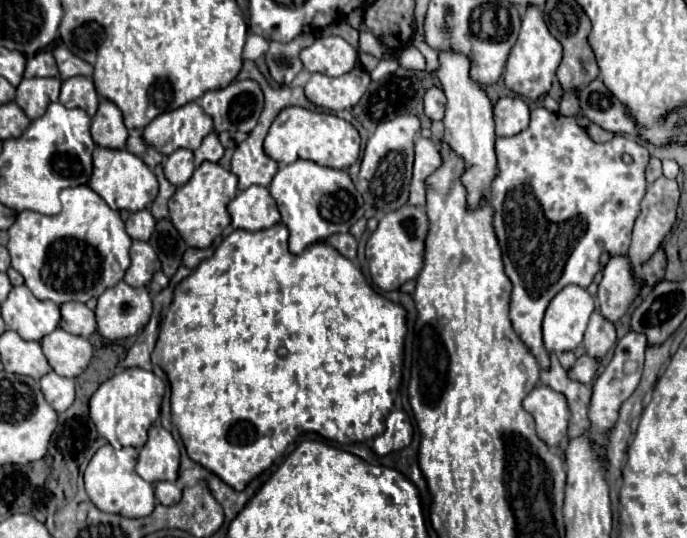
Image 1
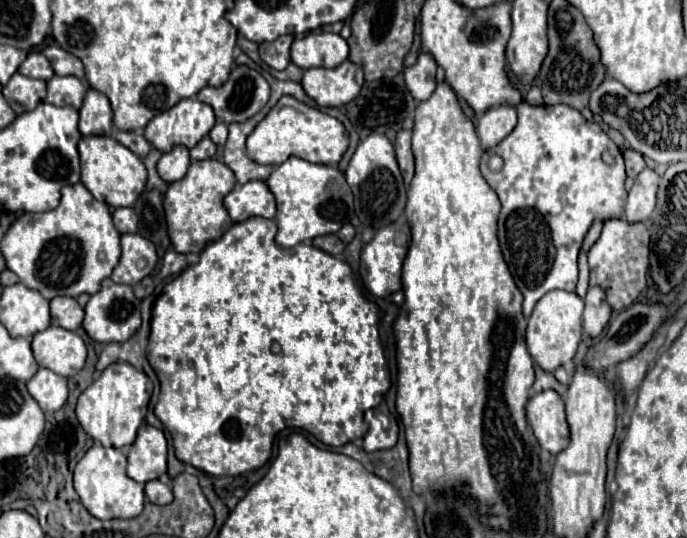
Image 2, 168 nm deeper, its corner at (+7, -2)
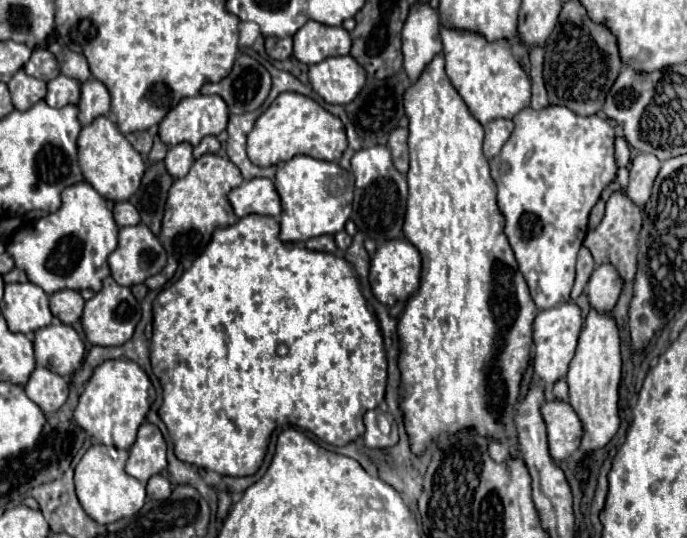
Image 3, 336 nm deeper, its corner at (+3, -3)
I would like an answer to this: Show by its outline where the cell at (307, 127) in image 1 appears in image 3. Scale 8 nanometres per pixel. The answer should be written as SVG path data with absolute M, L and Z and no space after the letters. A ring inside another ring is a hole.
M281 93L271 107L255 121L247 137L247 155L259 167L279 165L295 155L311 155L313 159L339 161L347 149L345 127L339 117L325 111L317 101L299 93Z

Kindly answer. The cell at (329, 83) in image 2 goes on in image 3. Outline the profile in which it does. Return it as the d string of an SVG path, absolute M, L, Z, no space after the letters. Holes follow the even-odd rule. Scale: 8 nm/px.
M329 57L309 67L313 91L331 105L351 103L365 85L365 69L351 57Z

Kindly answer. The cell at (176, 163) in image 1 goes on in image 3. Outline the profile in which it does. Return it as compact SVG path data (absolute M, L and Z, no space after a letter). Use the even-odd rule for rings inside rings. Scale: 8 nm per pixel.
M179 143L169 147L167 157L165 157L165 167L173 179L185 177L193 165L193 147L189 143Z

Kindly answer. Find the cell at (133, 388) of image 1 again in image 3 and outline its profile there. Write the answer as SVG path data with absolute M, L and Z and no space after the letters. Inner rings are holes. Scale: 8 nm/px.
M113 359L101 363L91 375L85 391L79 397L79 407L75 409L75 421L91 437L105 445L117 449L127 449L137 437L139 425L155 400L156 393L147 373L129 359Z

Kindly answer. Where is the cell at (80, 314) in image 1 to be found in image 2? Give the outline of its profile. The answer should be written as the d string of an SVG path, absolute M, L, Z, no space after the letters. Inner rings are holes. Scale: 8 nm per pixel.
M57 296L51 300L51 324L57 324L65 330L77 330L83 322L83 308L75 298Z

